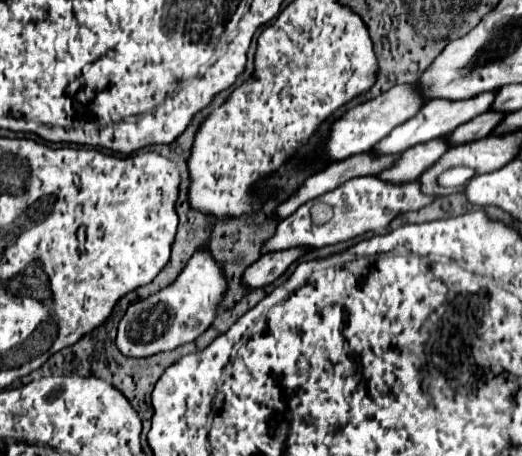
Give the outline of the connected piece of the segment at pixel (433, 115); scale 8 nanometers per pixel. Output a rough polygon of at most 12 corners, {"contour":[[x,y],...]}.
{"contour":[[495,91],[463,101],[431,99],[379,141],[375,153],[403,153],[449,135],[491,107]]}

